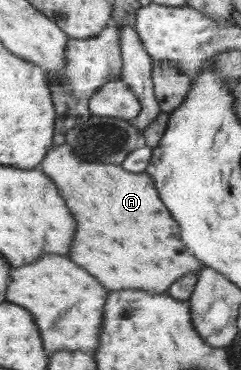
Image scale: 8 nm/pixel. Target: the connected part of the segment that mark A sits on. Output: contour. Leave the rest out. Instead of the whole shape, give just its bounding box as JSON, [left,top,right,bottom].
[38,142,203,293]

